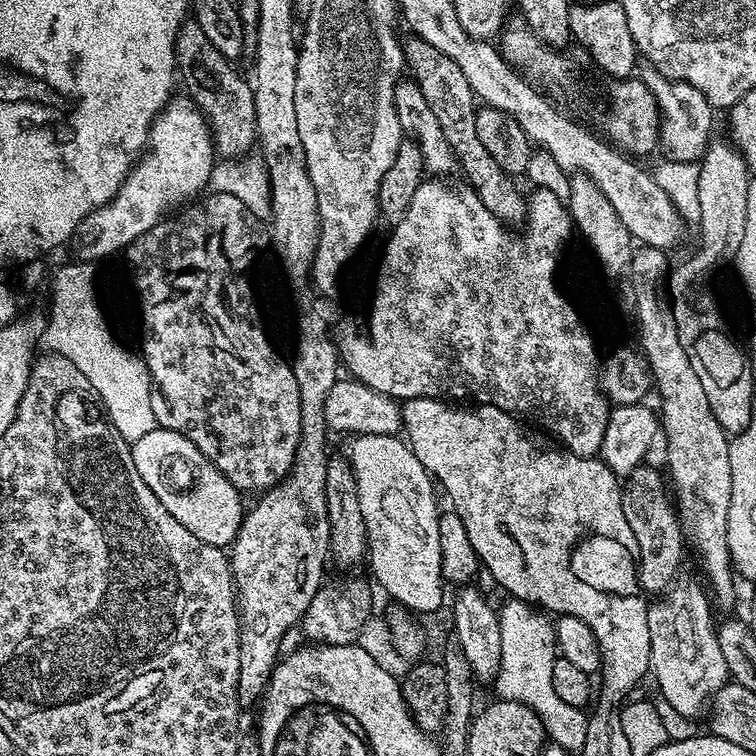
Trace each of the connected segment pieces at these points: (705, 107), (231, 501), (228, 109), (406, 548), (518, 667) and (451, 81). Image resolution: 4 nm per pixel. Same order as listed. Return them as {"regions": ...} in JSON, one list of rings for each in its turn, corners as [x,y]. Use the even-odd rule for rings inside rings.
{"regions":[[[[651,65],[641,67],[638,78],[654,94],[660,110],[660,142],[663,155],[676,163],[695,163],[699,161],[711,139],[712,115],[714,109],[700,90],[695,90],[688,83],[672,80],[664,76]],[[644,68],[644,69],[643,69]]],[[[157,426],[150,434],[131,441],[131,446],[134,467],[142,474],[142,482],[158,494],[158,502],[162,502],[194,538],[202,538],[202,542],[215,548],[227,549],[244,521],[246,504],[240,501],[241,489],[235,488],[190,438],[169,428]]],[[[194,18],[185,19],[176,35],[176,67],[182,84],[188,87],[185,88],[187,95],[192,97],[208,122],[217,157],[240,158],[251,153],[252,142],[254,144],[257,137],[252,85],[245,73],[243,76],[236,69],[237,65],[210,43]]],[[[360,434],[355,435],[351,440],[350,448],[346,451],[346,458],[354,470],[355,480],[358,484],[358,500],[359,506],[362,511],[363,521],[366,522],[366,532],[368,540],[368,551],[366,553],[367,561],[370,560],[370,568],[378,580],[379,584],[398,602],[403,609],[416,613],[420,610],[424,612],[434,612],[442,604],[442,596],[444,590],[444,579],[441,568],[441,550],[440,550],[440,537],[438,531],[438,522],[440,518],[440,506],[436,504],[436,491],[435,483],[433,482],[431,473],[427,472],[425,467],[422,466],[422,462],[419,462],[417,456],[412,452],[412,449],[408,447],[407,443],[400,439],[397,435],[368,435]]],[[[510,598],[506,602],[497,613],[502,648],[493,679],[495,695],[502,700],[528,704],[538,714],[551,743],[578,754],[584,746],[589,715],[581,708],[567,705],[554,691],[553,664],[558,659],[555,625],[545,613],[523,600]]],[[[412,38],[408,45],[403,45],[403,55],[408,60],[411,79],[422,90],[426,102],[430,102],[430,110],[434,110],[434,118],[438,118],[438,126],[442,126],[442,134],[446,134],[446,142],[450,146],[453,157],[464,167],[468,175],[467,183],[480,193],[482,202],[490,214],[516,220],[525,215],[526,196],[516,189],[517,181],[508,173],[502,171],[498,162],[490,158],[490,150],[482,146],[482,138],[478,138],[476,113],[478,104],[476,95],[472,92],[470,82],[466,82],[466,74],[458,70],[458,62],[454,62],[430,46],[430,42],[419,38]]]]}

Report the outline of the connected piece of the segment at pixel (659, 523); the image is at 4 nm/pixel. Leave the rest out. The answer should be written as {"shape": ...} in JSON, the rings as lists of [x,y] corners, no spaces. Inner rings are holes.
{"shape":[[[650,464],[633,468],[622,490],[622,510],[636,542],[637,576],[645,592],[663,593],[675,578],[682,562],[686,542],[677,509],[671,498],[665,477]],[[664,479],[664,480],[663,480]],[[668,491],[668,492],[667,492]]]}

